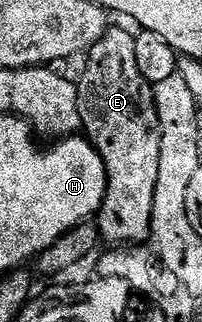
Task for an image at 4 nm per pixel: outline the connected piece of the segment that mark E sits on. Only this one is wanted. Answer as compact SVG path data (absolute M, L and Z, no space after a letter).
M110 27L106 29L105 34L99 39L99 43L95 43L93 48L89 50L87 54L87 60L89 62L85 65L85 74L79 77L77 81L77 94L79 95L79 119L81 120L81 128L83 130L84 136L90 141L95 147L95 151L99 151L99 155L103 159L103 167L107 171L107 191L105 192L105 198L101 204L101 209L97 213L95 218L95 224L99 232L101 232L101 241L107 243L110 241L110 246L113 247L136 247L149 240L149 228L153 222L153 208L155 207L155 187L159 183L159 151L161 150L161 124L159 123L159 115L157 114L157 108L155 107L155 99L153 98L153 86L149 84L148 81L143 79L143 75L139 75L139 63L135 63L135 36L132 32L128 33L125 29L116 29L116 27Z

